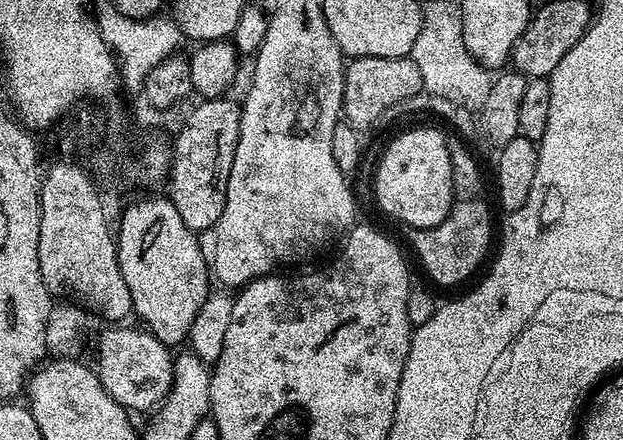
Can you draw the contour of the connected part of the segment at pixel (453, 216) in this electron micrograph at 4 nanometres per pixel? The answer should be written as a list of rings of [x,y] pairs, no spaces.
[[[483,198],[455,200],[446,219],[432,228],[408,229],[405,234],[427,275],[438,285],[452,287],[466,280],[488,253],[492,217]]]

